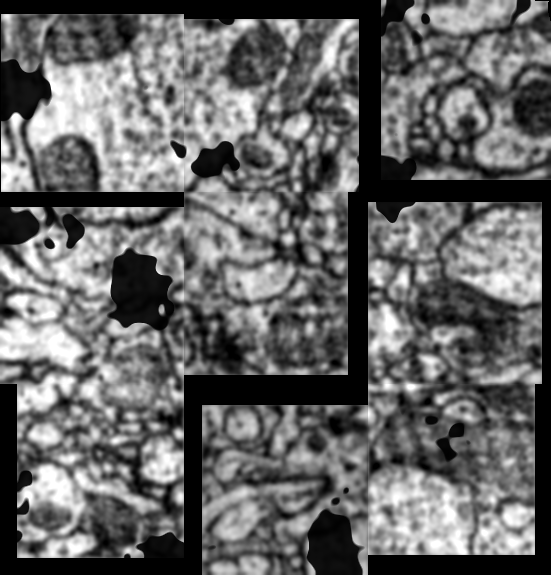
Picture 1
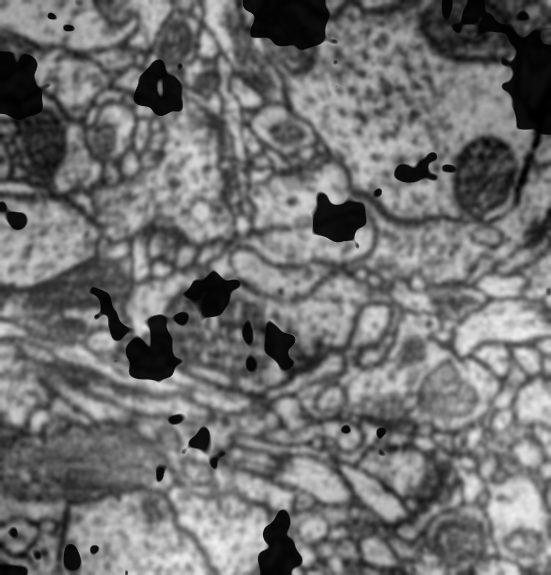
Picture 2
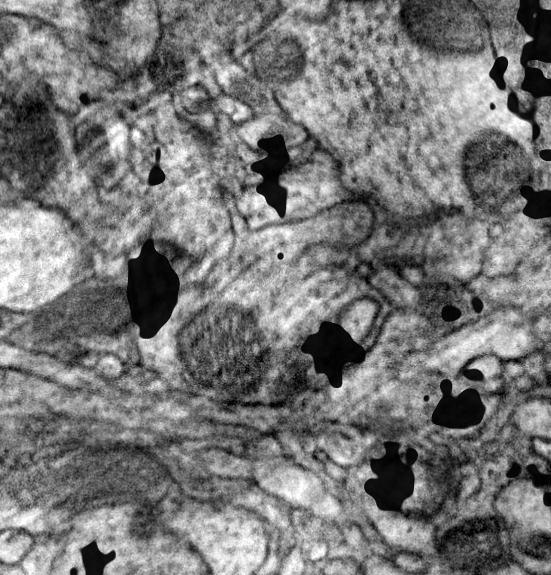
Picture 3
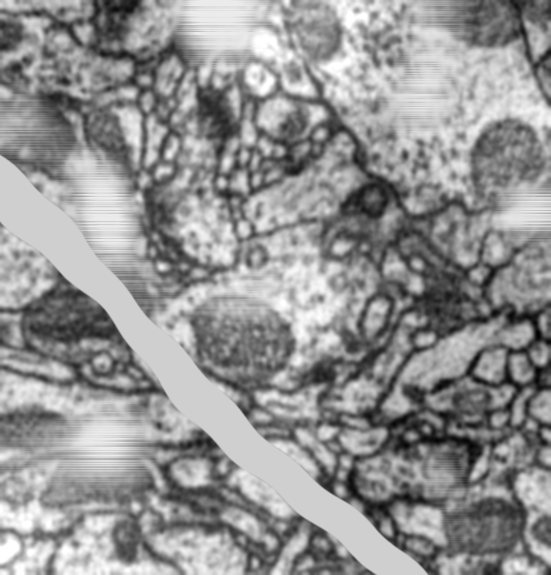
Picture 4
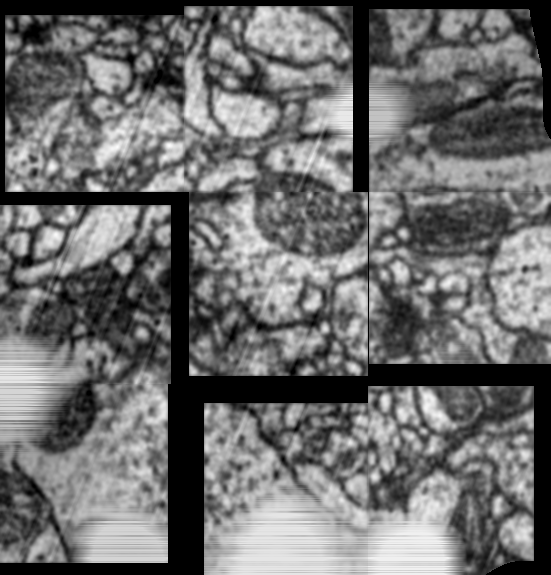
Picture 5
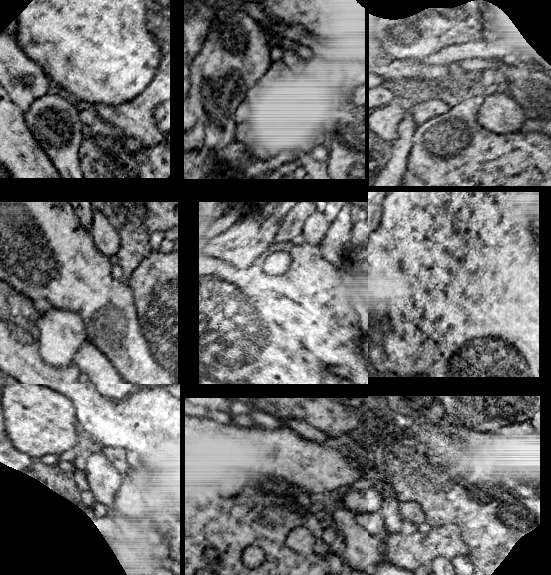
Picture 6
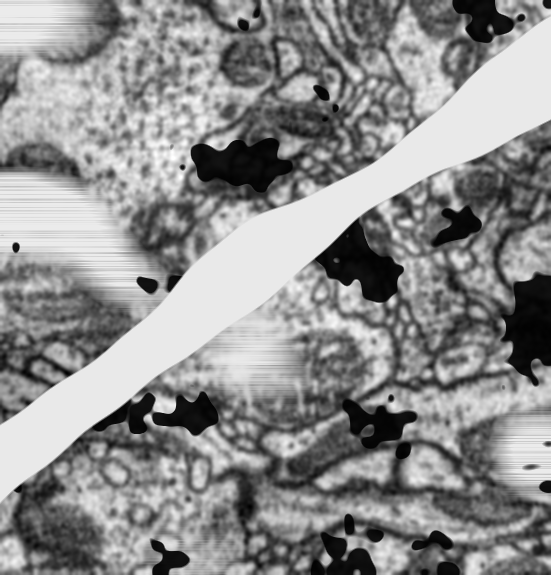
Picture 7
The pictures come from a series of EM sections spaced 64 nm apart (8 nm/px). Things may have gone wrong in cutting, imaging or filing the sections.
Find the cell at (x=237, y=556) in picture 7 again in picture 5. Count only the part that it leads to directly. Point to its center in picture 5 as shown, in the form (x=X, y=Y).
(x=125, y=133)

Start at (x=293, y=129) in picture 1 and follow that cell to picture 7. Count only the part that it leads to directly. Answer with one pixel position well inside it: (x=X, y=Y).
(x=303, y=89)

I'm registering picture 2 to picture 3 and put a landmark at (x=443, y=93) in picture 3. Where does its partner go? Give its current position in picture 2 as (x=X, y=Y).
(x=457, y=104)

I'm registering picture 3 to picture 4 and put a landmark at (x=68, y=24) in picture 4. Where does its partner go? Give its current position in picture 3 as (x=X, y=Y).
(x=53, y=26)

